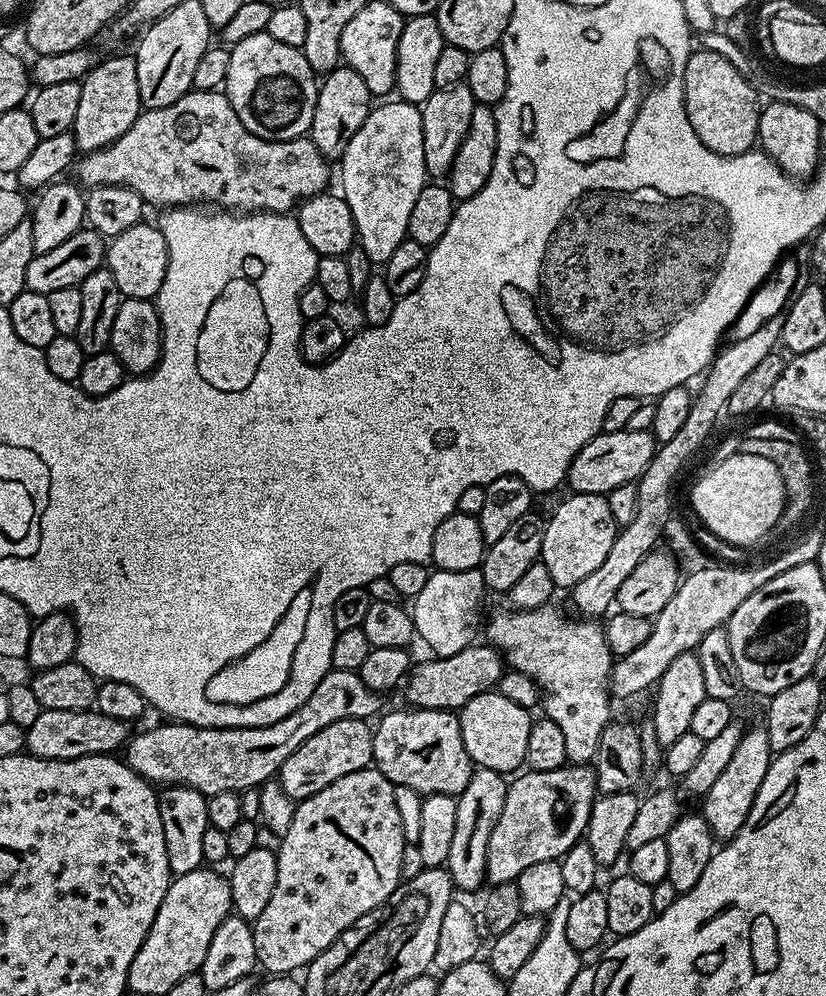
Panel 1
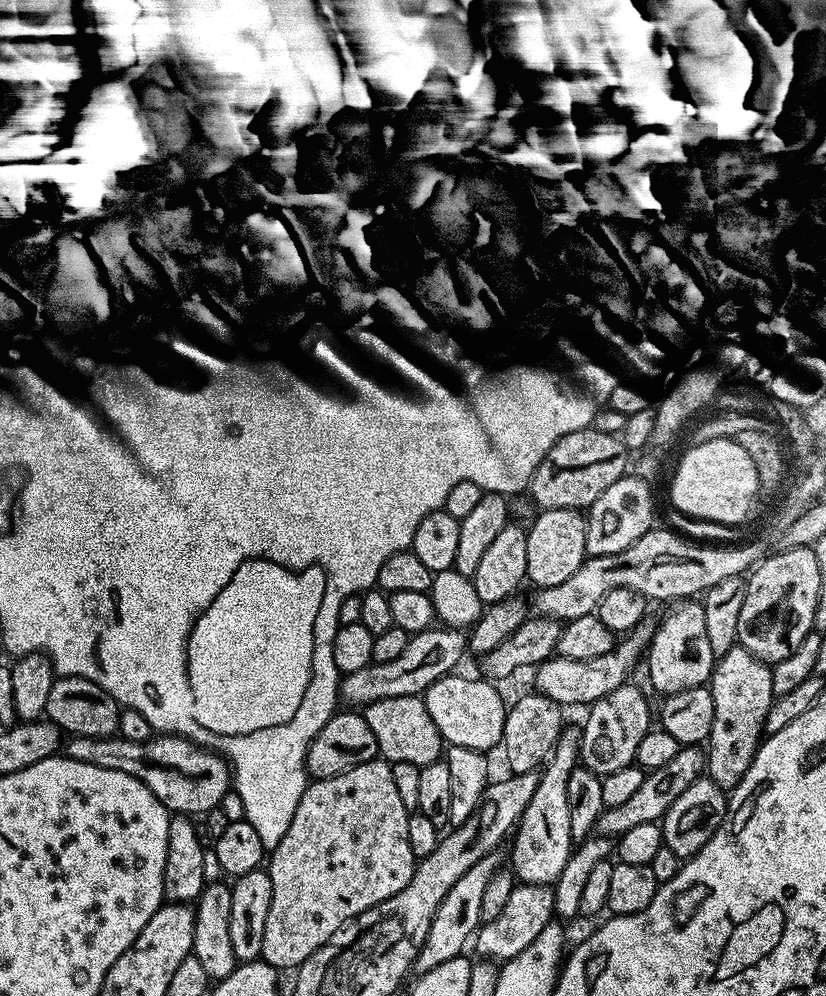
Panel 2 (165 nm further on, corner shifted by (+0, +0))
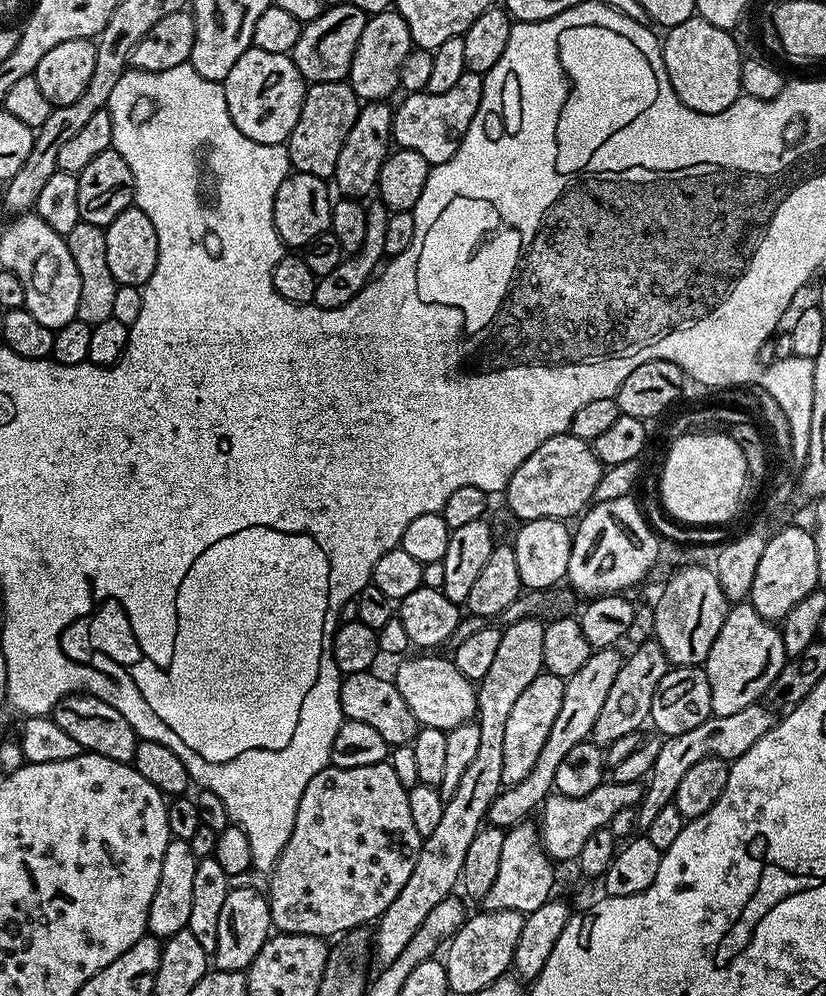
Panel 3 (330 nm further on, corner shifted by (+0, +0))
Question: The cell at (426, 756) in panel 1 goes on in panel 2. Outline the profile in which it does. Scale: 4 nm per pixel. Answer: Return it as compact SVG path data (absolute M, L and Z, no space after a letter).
M411 696L384 701L369 709L366 719L370 730L374 730L376 755L387 764L405 764L423 770L438 768L447 763L450 745L434 714L431 699Z

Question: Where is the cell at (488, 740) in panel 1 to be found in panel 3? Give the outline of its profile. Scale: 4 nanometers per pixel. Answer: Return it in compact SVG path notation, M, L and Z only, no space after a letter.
M442 654L412 655L397 663L401 664L396 668L394 683L398 694L406 698L406 706L410 706L410 714L414 714L417 725L440 728L448 733L452 728L469 723L476 715L477 685L467 680L449 657L447 660L444 656L438 656Z

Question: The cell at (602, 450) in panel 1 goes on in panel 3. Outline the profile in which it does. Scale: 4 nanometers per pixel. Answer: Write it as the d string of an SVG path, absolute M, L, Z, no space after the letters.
M571 434L546 438L546 442L542 442L542 446L538 446L538 450L534 450L534 454L530 454L530 458L526 458L518 470L514 470L506 489L506 507L522 522L538 518L567 521L568 516L579 517L593 503L592 495L594 490L598 490L598 482L604 477L604 470L605 465L601 464L589 441Z

